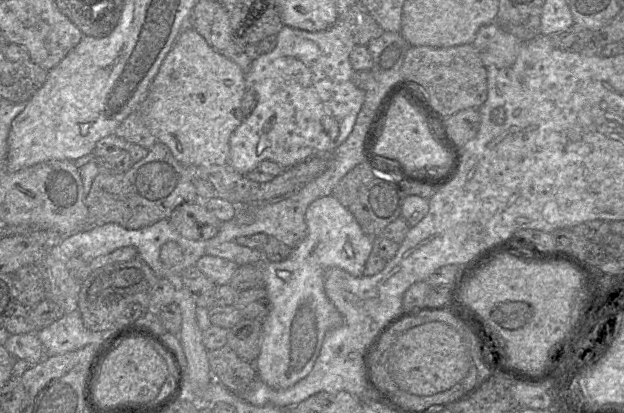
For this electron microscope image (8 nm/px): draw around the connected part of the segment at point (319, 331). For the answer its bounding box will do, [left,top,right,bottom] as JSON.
[254,195,372,389]

